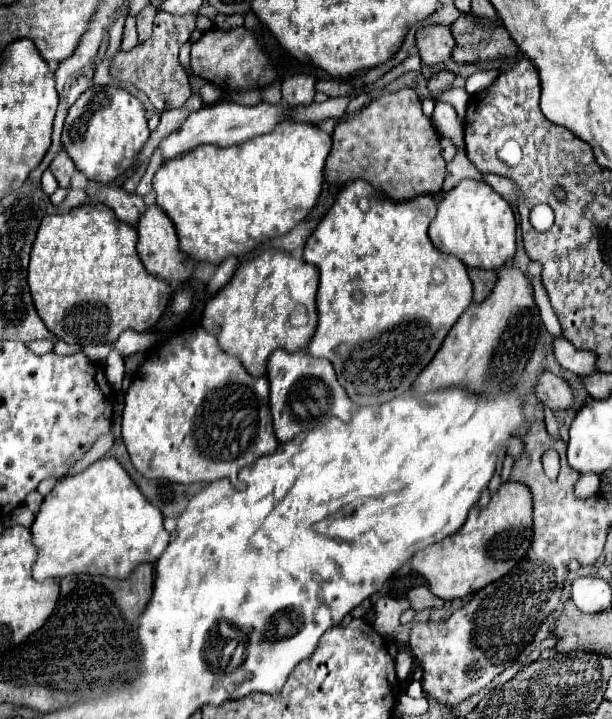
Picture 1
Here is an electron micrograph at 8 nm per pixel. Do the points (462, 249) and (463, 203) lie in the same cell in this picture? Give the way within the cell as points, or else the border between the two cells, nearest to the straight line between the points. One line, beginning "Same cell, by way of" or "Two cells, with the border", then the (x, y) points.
Same cell, by way of (473, 231)

